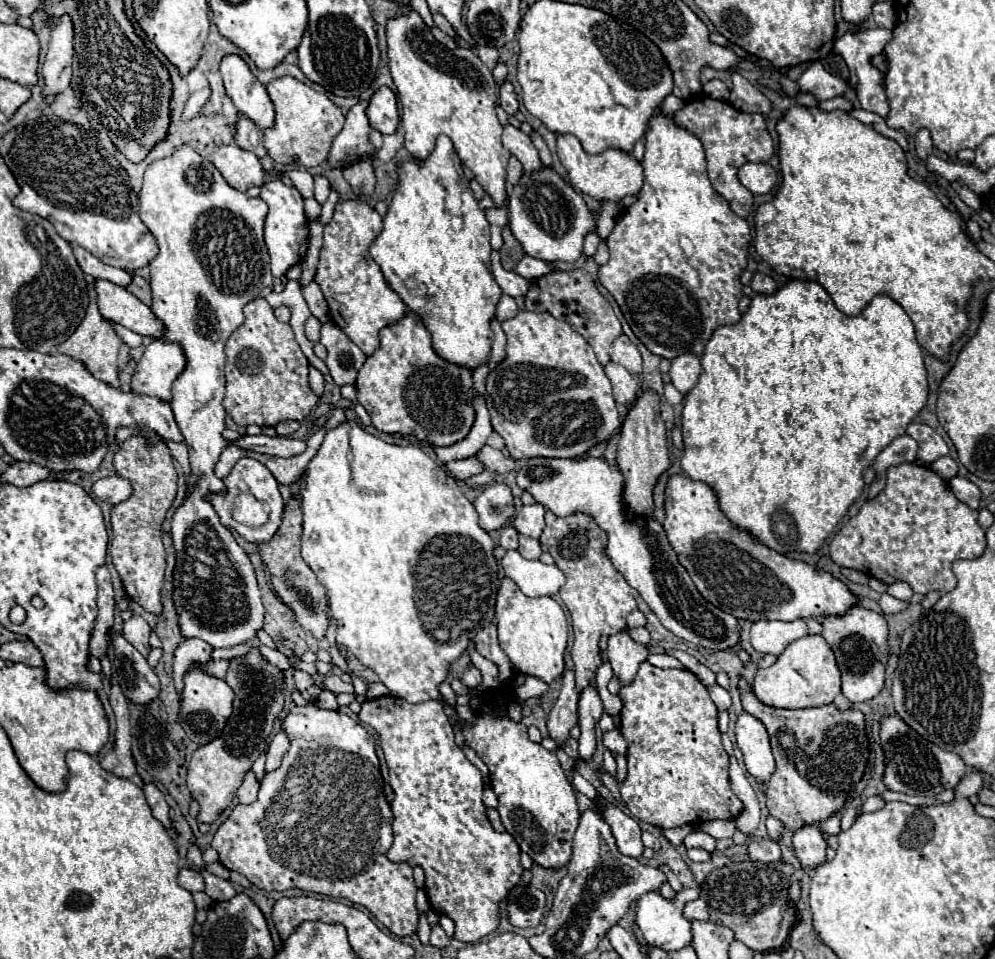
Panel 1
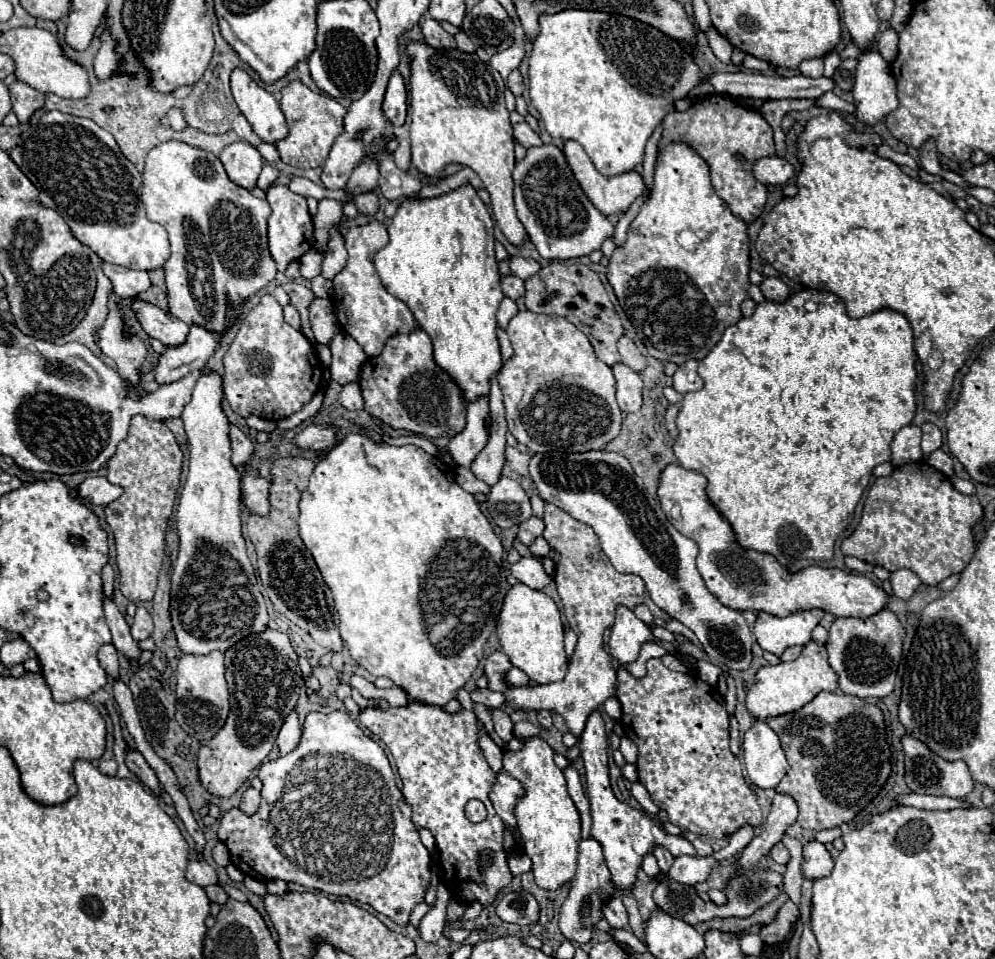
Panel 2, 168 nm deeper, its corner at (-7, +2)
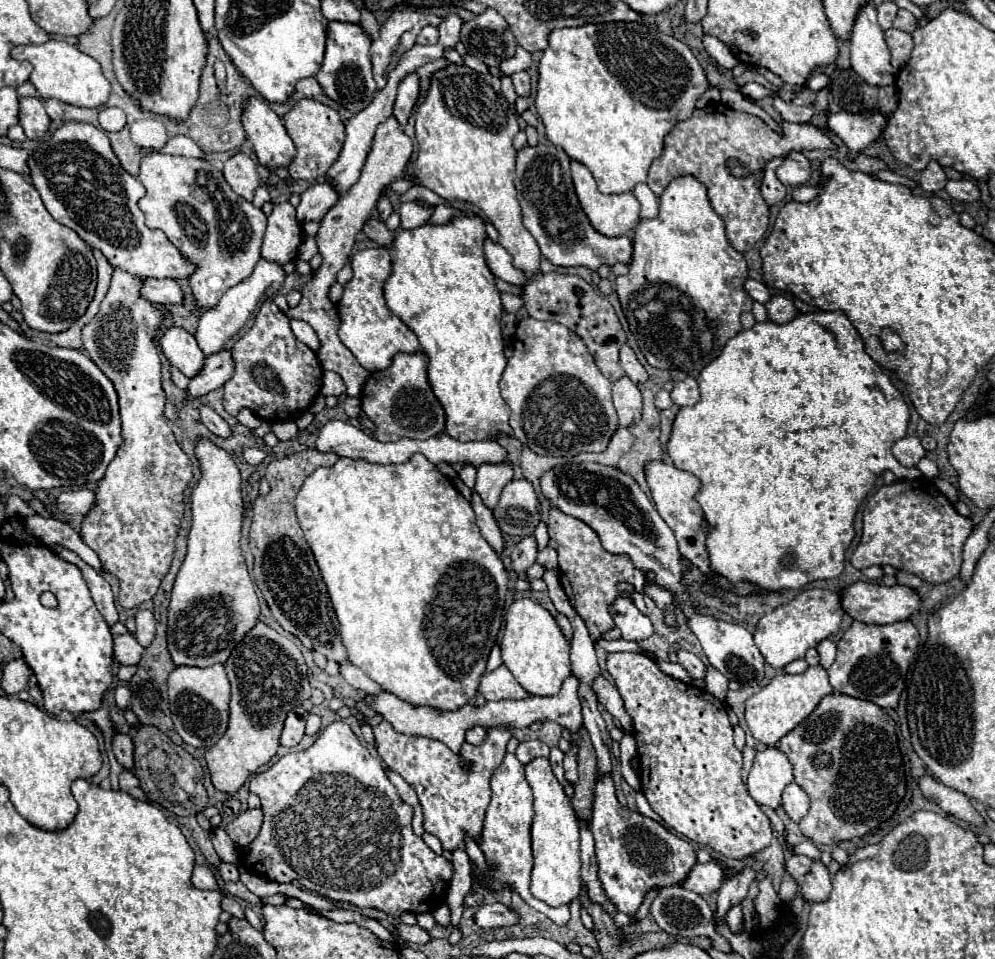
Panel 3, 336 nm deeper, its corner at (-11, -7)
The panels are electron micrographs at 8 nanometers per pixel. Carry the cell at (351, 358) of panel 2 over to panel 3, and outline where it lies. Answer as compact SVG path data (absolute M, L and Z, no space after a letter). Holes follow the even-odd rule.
M325 372L323 374L323 386L321 386L321 394L323 396L339 396L339 394L343 394L345 392L345 384L343 384L343 380L341 380L341 376L339 374L335 374L335 372Z

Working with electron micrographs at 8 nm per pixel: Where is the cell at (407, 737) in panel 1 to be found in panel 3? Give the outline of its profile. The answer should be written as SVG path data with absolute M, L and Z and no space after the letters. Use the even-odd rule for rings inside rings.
M381 720L373 728L377 740L377 752L381 760L393 768L401 778L415 790L419 804L425 816L425 830L437 836L445 850L465 848L463 838L471 836L475 842L481 840L481 824L485 818L485 810L489 806L491 788L489 780L493 770L505 758L505 746L511 738L507 730L489 728L487 738L481 746L463 744L461 752L451 752L443 742L421 738L421 736L405 736L393 730L389 722ZM471 762L471 770L465 770L463 764Z

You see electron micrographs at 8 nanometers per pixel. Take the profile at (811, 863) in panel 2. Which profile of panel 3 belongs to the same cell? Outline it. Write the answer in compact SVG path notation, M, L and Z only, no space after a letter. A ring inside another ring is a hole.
M813 862L809 874L803 878L801 894L807 902L825 902L831 894L831 878L827 866L821 862Z

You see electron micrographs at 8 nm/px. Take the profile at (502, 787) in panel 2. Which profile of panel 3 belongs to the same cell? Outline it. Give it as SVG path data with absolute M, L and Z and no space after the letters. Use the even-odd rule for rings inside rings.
M507 754L501 766L491 776L491 802L485 812L481 842L479 848L485 856L485 862L491 870L483 876L477 874L477 868L471 864L473 882L489 892L501 892L505 886L517 890L517 894L535 910L549 916L555 924L565 926L569 920L569 906L551 908L545 902L539 902L529 892L529 876L533 870L533 856L531 856L531 820L533 820L533 794L531 786L525 780L525 766L515 758L515 754Z

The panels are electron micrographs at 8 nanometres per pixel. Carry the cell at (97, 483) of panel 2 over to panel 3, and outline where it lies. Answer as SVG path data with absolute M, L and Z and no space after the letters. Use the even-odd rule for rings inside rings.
M77 490L77 492L63 492L57 496L57 510L63 514L87 514L91 506L95 506L95 492L91 490Z

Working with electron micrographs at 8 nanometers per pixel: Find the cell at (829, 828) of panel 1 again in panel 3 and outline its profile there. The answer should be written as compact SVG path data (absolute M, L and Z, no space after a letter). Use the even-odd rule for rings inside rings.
M801 842L793 848L793 854L805 854L809 856L811 860L819 860L821 858L821 850L813 844L813 842Z

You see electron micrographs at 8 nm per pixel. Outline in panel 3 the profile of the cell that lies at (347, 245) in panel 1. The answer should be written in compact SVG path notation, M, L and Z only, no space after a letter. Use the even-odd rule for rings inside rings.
M369 248L361 250L351 258L353 278L345 284L345 292L339 310L339 338L353 352L359 364L369 370L385 370L391 366L391 360L399 352L419 352L417 336L385 306L383 284L391 276L391 256L387 248Z

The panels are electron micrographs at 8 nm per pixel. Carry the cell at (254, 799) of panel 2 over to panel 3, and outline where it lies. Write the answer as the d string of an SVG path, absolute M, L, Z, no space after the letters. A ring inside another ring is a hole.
M259 808L245 810L233 822L229 822L225 826L225 832L233 840L235 848L239 852L243 852L243 850L249 848L249 844L253 842L253 838L257 838L257 834L261 830L261 822L263 822L263 812Z

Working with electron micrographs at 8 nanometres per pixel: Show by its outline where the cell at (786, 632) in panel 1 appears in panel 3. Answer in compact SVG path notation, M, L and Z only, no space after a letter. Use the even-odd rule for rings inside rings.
M805 590L791 602L775 608L773 612L765 614L757 628L755 628L755 644L765 658L765 662L773 668L785 668L789 662L803 658L809 648L815 648L821 640L831 638L839 632L839 624L845 610L841 608L841 598L837 592L831 590Z

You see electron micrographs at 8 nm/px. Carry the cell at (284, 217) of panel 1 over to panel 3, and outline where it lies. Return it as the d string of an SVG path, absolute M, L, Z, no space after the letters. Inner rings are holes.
M289 202L275 204L271 216L267 218L267 230L261 246L261 256L287 264L297 256L297 248L303 240L303 228L295 218L295 208Z

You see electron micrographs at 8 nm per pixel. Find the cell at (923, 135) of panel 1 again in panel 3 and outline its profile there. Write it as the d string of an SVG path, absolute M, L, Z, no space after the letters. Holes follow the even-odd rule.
M931 160L927 164L927 168L921 172L921 182L919 182L921 190L923 192L937 192L937 190L945 188L945 184L947 184L947 176L945 176L943 168L935 160Z

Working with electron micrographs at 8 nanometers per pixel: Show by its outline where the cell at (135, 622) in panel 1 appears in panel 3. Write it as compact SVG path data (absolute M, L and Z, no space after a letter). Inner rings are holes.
M139 610L135 614L135 624L137 624L137 632L135 632L135 640L145 648L149 646L149 642L155 636L155 618L151 610Z

